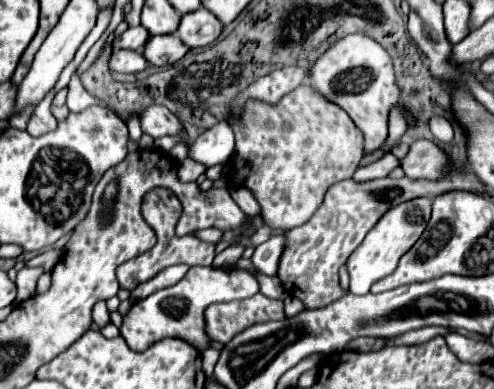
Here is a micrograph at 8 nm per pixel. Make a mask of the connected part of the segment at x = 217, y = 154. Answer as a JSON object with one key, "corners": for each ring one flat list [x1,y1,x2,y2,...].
{"corners":[[220,120,210,130,198,136,198,140,190,146,190,158,206,164,208,168,214,164,228,162,234,150,234,132,228,120]]}

